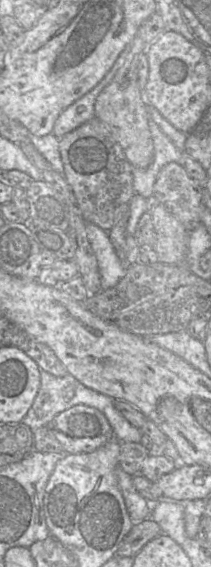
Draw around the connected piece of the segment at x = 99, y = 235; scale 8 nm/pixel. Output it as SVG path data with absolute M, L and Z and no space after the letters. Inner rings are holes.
M91 223L86 224L86 231L98 261L101 288L112 288L125 276L127 266L117 256L107 231Z

